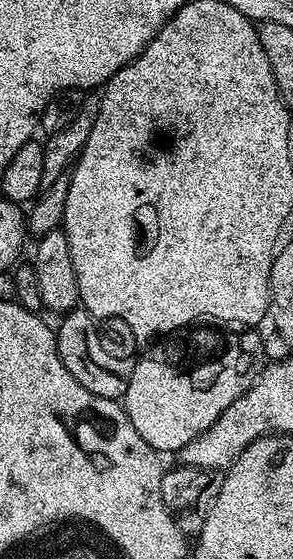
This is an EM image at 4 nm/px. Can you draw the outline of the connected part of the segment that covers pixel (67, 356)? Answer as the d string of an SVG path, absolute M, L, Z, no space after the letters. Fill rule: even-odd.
M75 309L65 316L62 324L57 324L58 352L72 377L84 385L92 393L96 393L105 399L121 400L128 389L128 377L132 377L132 369L138 364L140 358L140 345L136 341L134 331L128 329L128 325L120 319L98 319L91 311Z

